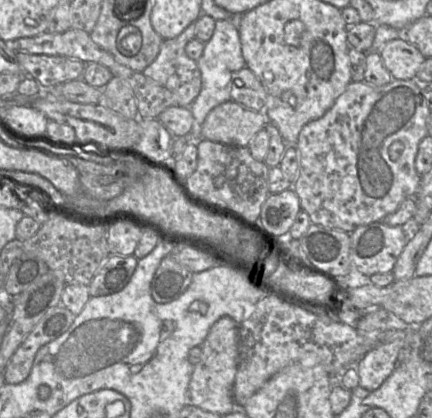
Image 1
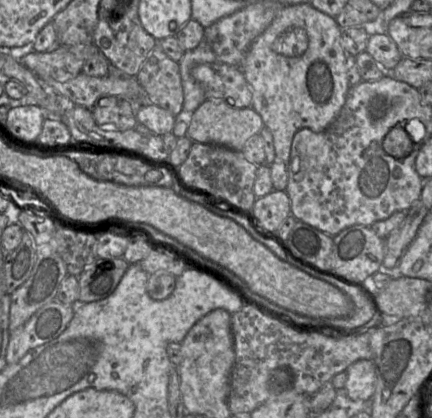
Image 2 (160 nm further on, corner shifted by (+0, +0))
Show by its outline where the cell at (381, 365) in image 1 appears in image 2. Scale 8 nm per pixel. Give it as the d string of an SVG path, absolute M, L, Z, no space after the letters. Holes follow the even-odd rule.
M362 359L351 364L346 370L347 380L344 389L354 401L368 401L372 398L377 375L375 364L371 360Z

